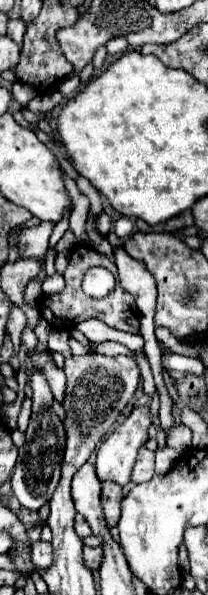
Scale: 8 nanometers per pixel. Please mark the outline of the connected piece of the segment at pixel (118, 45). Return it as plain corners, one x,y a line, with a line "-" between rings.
115,37
106,43
107,53
125,53
128,49
128,42
124,37

